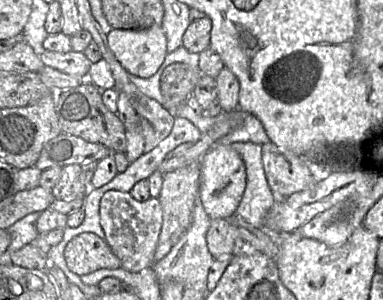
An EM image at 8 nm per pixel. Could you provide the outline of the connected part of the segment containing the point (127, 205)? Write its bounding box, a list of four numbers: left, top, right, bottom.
[99,191,163,272]

